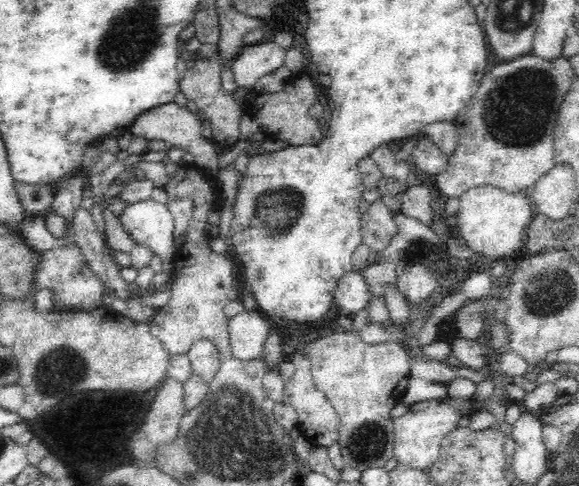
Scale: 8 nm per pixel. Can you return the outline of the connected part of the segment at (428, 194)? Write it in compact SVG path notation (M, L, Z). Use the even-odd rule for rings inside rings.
M426 184L408 188L408 192L404 194L404 200L402 200L402 206L400 206L400 214L420 220L428 226L434 226L434 220L436 220L436 214L432 210L434 194L436 192L432 192Z

